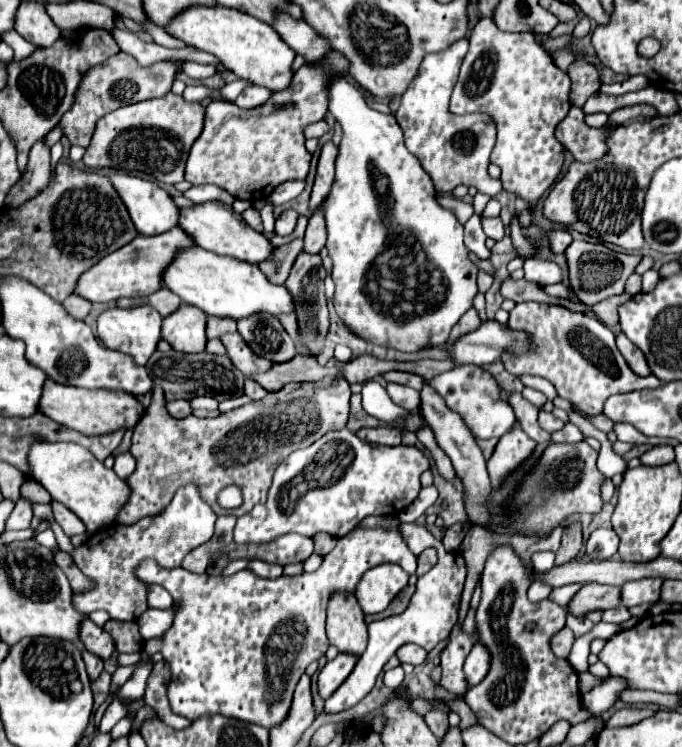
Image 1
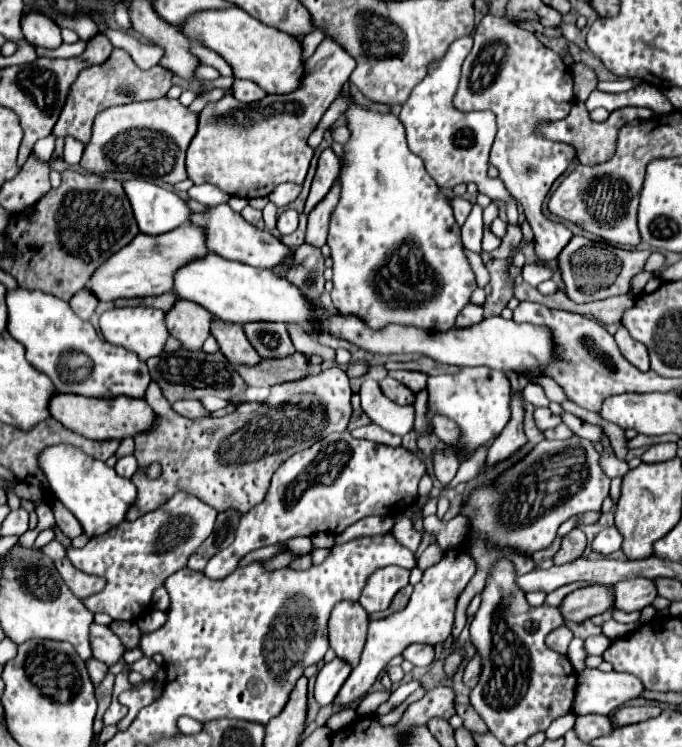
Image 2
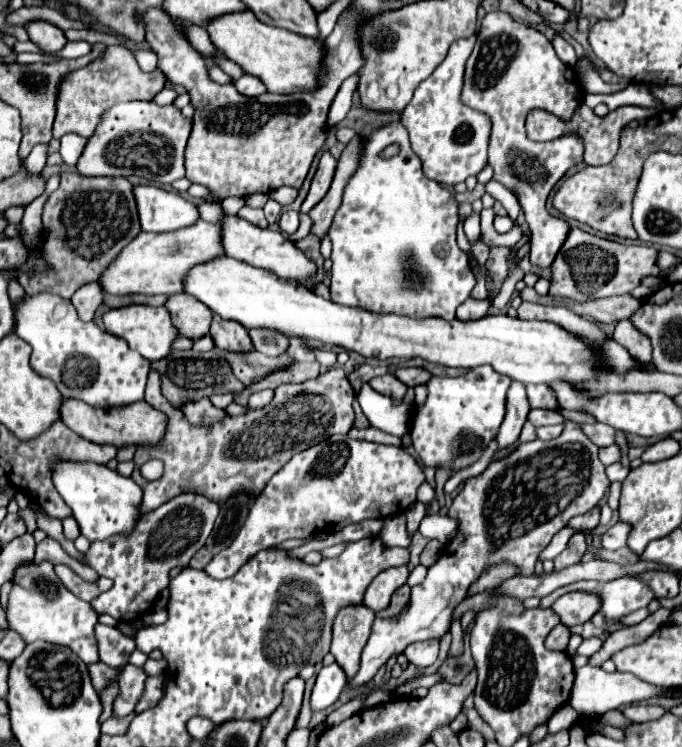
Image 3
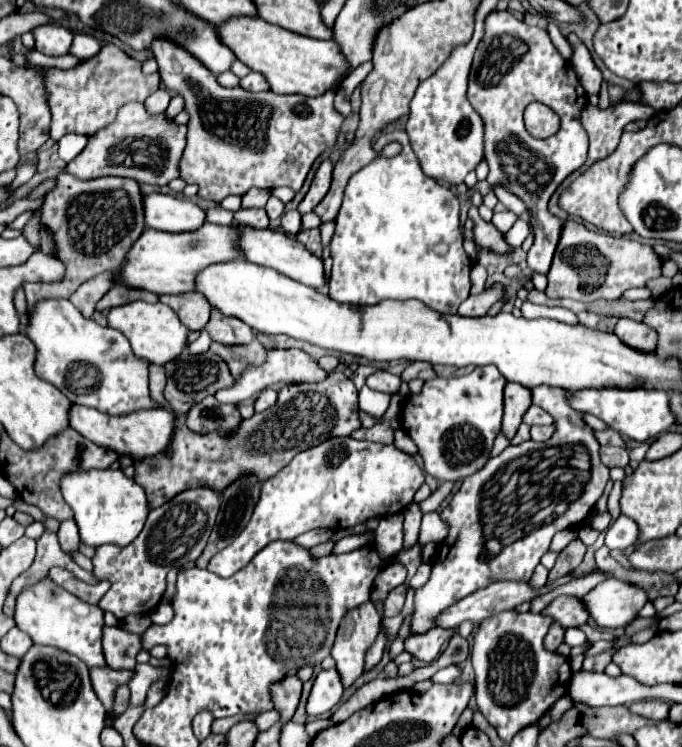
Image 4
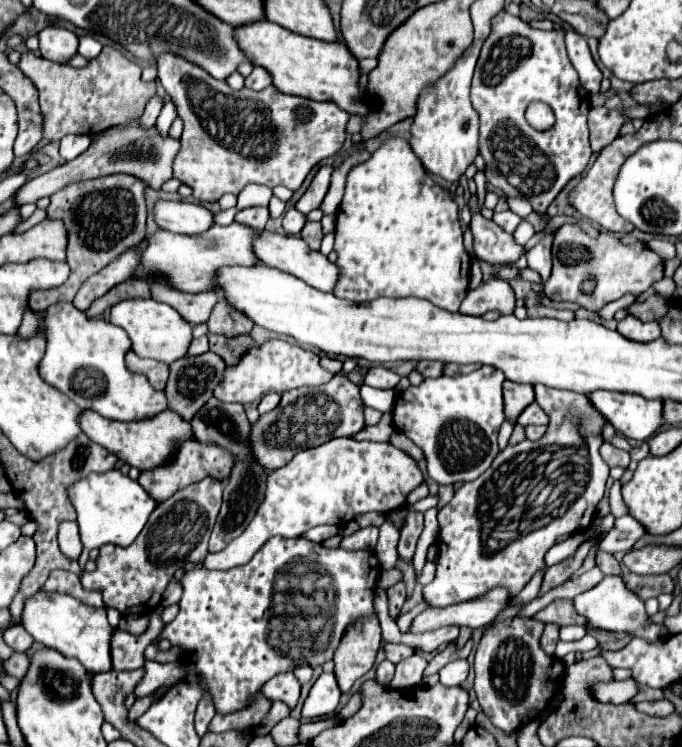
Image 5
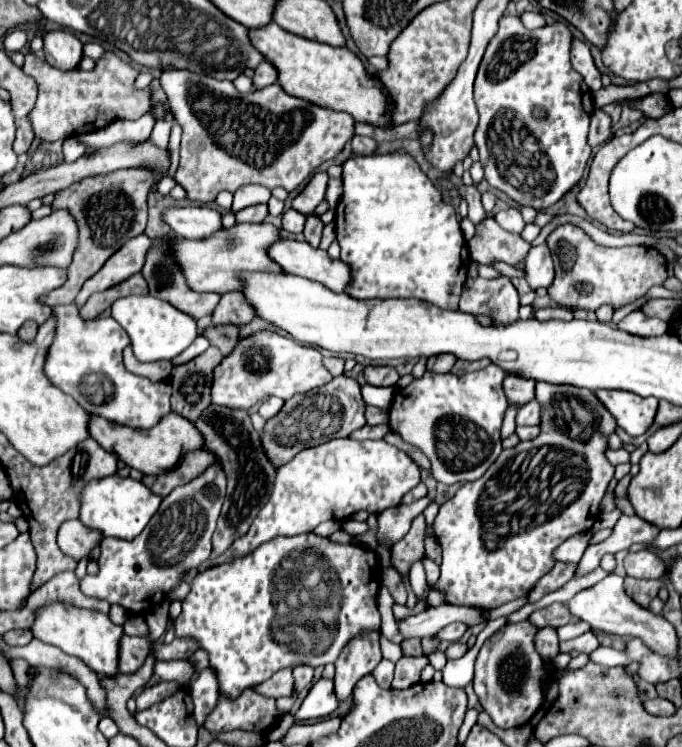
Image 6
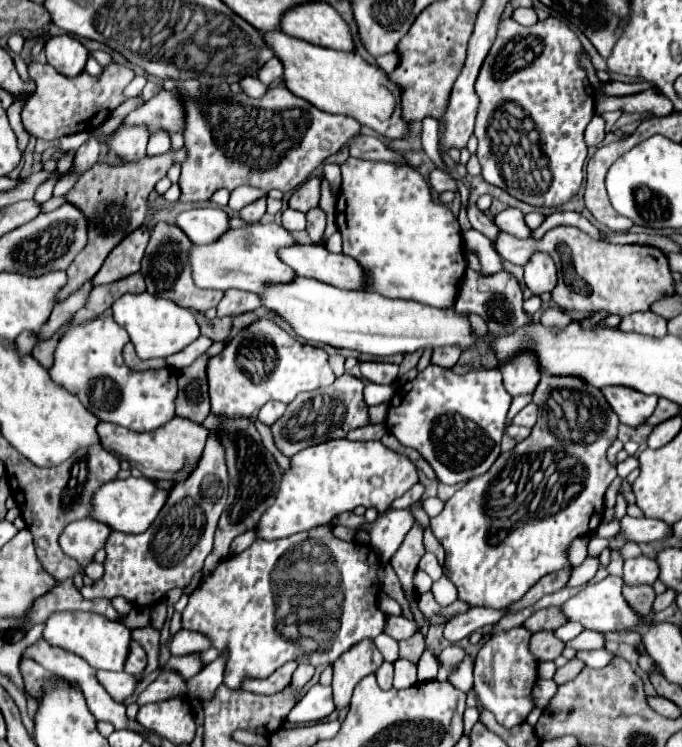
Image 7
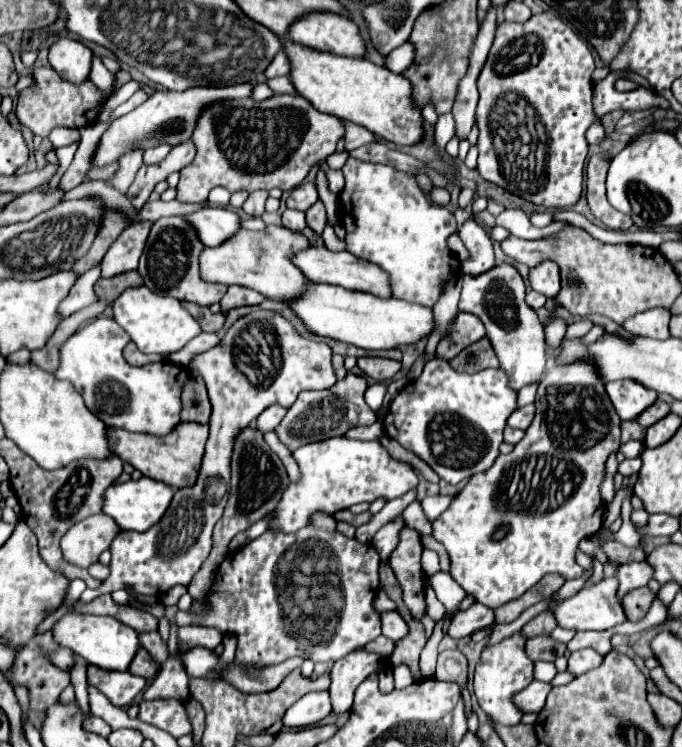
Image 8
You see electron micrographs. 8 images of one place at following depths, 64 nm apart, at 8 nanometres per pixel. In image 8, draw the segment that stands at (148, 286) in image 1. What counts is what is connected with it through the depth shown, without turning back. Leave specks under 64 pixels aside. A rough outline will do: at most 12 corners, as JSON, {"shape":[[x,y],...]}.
{"shape":[[284,226],[242,230],[200,254],[208,282],[296,300],[310,280]]}

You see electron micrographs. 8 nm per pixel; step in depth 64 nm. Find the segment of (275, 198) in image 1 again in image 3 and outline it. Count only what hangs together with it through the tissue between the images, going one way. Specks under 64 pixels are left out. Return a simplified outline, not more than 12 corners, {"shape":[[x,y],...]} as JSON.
{"shape":[[280,186],[270,192],[270,198],[282,206],[292,204],[298,190]]}

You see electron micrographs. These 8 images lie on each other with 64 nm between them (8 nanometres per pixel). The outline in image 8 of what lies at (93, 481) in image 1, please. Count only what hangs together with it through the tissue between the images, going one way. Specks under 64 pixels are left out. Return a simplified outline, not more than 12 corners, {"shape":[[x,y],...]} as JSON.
{"shape":[[142,476],[104,492],[102,512],[122,530],[146,532],[174,490]]}

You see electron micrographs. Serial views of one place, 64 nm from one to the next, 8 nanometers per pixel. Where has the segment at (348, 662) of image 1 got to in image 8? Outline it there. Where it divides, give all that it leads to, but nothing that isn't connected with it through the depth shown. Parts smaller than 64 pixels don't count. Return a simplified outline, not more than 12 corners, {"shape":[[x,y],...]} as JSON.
{"shape":[[328,692],[294,702],[282,724],[308,728],[330,714]]}

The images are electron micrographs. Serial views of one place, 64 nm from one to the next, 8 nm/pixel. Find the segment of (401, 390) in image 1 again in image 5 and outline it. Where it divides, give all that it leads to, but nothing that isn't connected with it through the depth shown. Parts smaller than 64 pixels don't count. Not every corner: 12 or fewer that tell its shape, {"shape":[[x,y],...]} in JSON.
{"shape":[[382,366],[370,368],[364,380],[372,388],[396,388],[400,376]]}

